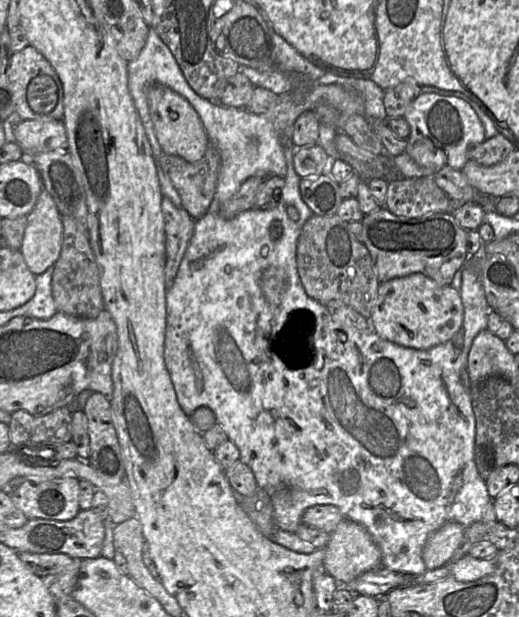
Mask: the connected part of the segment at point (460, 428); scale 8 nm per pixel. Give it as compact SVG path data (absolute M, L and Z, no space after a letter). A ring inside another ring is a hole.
M149 27L148 37L143 49L137 58L128 64L128 89L151 146L161 192L163 196L169 198L176 206L181 206L181 199L170 179L161 168L159 159L162 150L155 135L148 106L147 93L153 84L169 87L191 104L202 121L209 144L220 155L220 167L213 200L206 213L194 223L193 235L180 263L173 285L166 295L164 360L179 406L188 417L201 407L212 410L217 423L224 429L228 439L239 449L239 460L252 470L258 488L270 493L274 508L274 522L279 528L271 538L274 543L296 553L310 554L314 552L316 550L315 546L310 542L301 540L295 532L302 523L302 516L307 508L317 505L333 505L346 518L360 524L369 532L380 548L382 567L396 573L412 576L423 574L427 569L422 558L422 552L430 536L449 522L459 523L467 528L473 523L481 521L487 505L492 500L489 496L486 483L479 475L475 464L476 420L472 408L471 383L467 369L468 354L473 340L479 332L487 329L488 315L492 311L486 301L480 274L477 270L478 258L470 257L461 269L462 283L459 293L464 308L464 319L462 322L464 338L461 349L457 349L451 340L428 350L406 348L382 339L373 329L358 330L340 324L334 320L324 304L307 295L301 282L296 261L297 242L303 225L313 215L313 212L301 198L299 190L301 178L295 172L294 166L286 167L282 145L282 136L288 133L288 138L290 139L290 129L295 120L303 112L313 110L315 108L314 104L303 101L302 96L295 96L290 93L278 95L276 105L264 114L254 114L245 108L226 107L219 103L212 103L208 99L199 96L190 87L170 49L156 34L154 29ZM252 176L259 176L265 179L272 176L284 178L284 188L282 189L278 204L272 209L251 208L241 212L232 219L224 219L219 213L221 205L238 191L241 184L247 178Z

